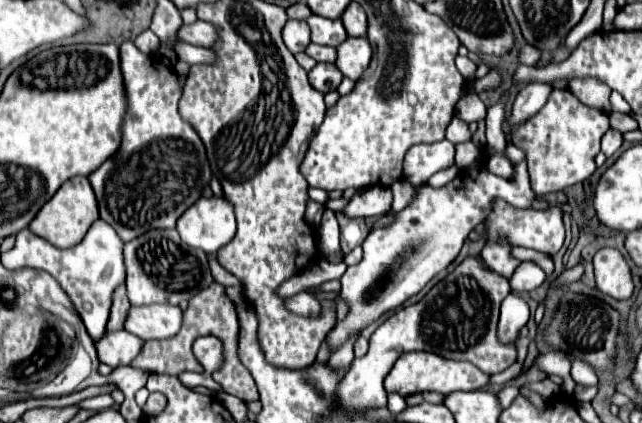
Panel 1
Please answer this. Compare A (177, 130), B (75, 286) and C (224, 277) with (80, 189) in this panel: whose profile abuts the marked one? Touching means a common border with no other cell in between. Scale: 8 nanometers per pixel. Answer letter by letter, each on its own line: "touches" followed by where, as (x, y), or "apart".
A: touches (94, 195)
B: touches (61, 247)
C: apart

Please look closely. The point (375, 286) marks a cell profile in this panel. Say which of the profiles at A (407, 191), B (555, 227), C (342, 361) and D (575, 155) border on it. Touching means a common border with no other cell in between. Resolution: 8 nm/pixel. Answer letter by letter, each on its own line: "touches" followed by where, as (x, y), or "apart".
A: touches (410, 202)
B: touches (513, 206)
C: touches (339, 347)
D: touches (529, 181)

